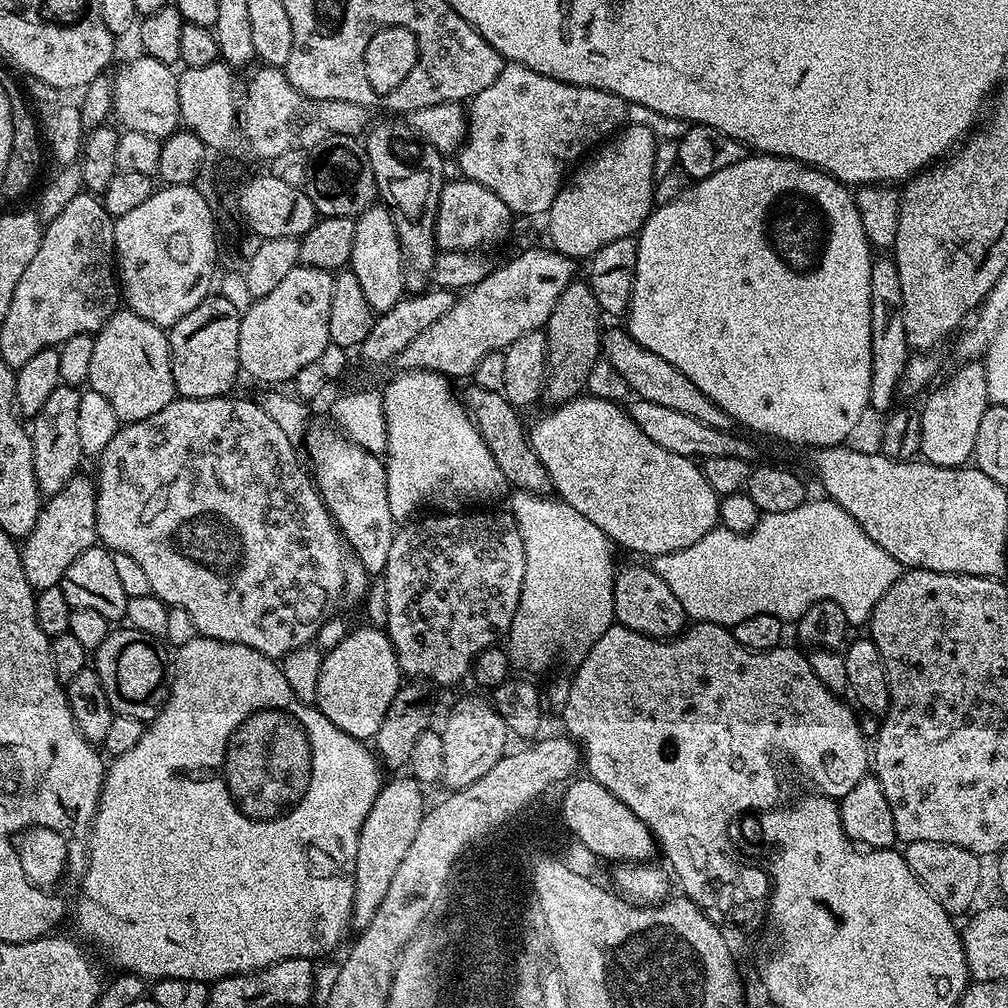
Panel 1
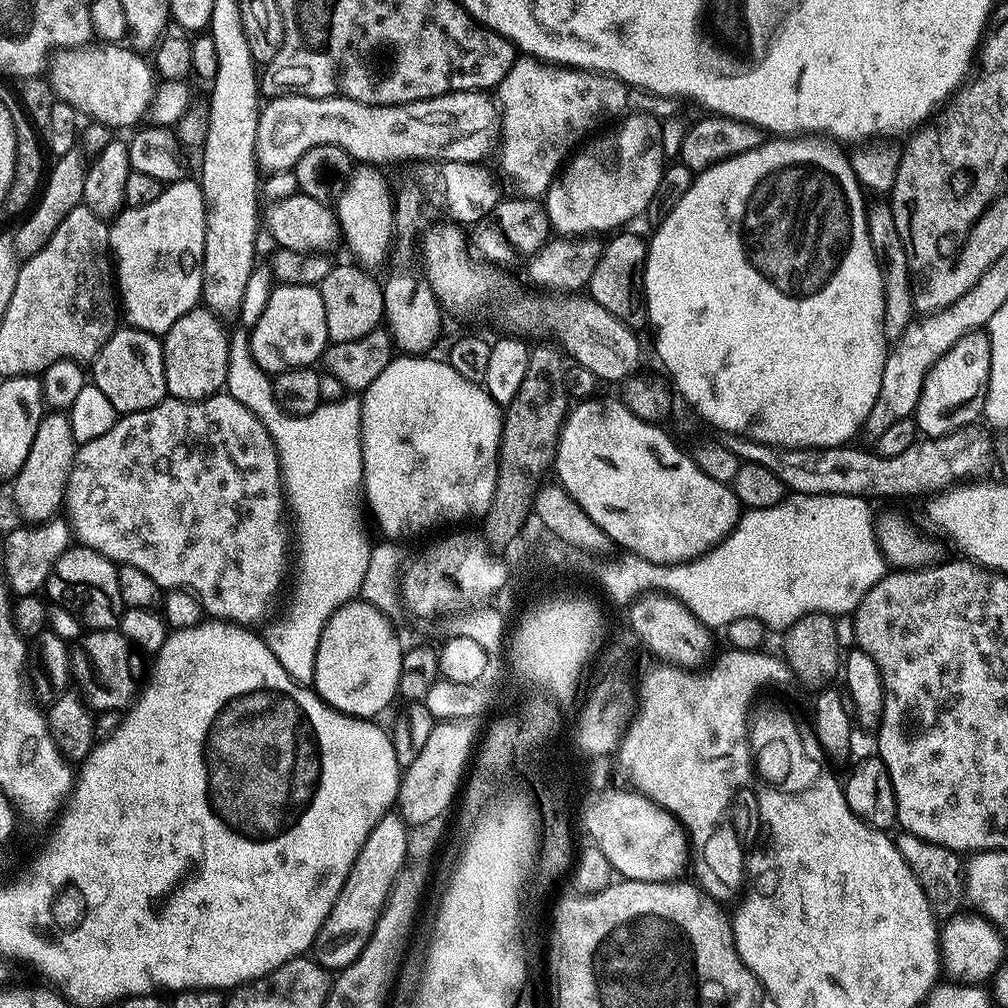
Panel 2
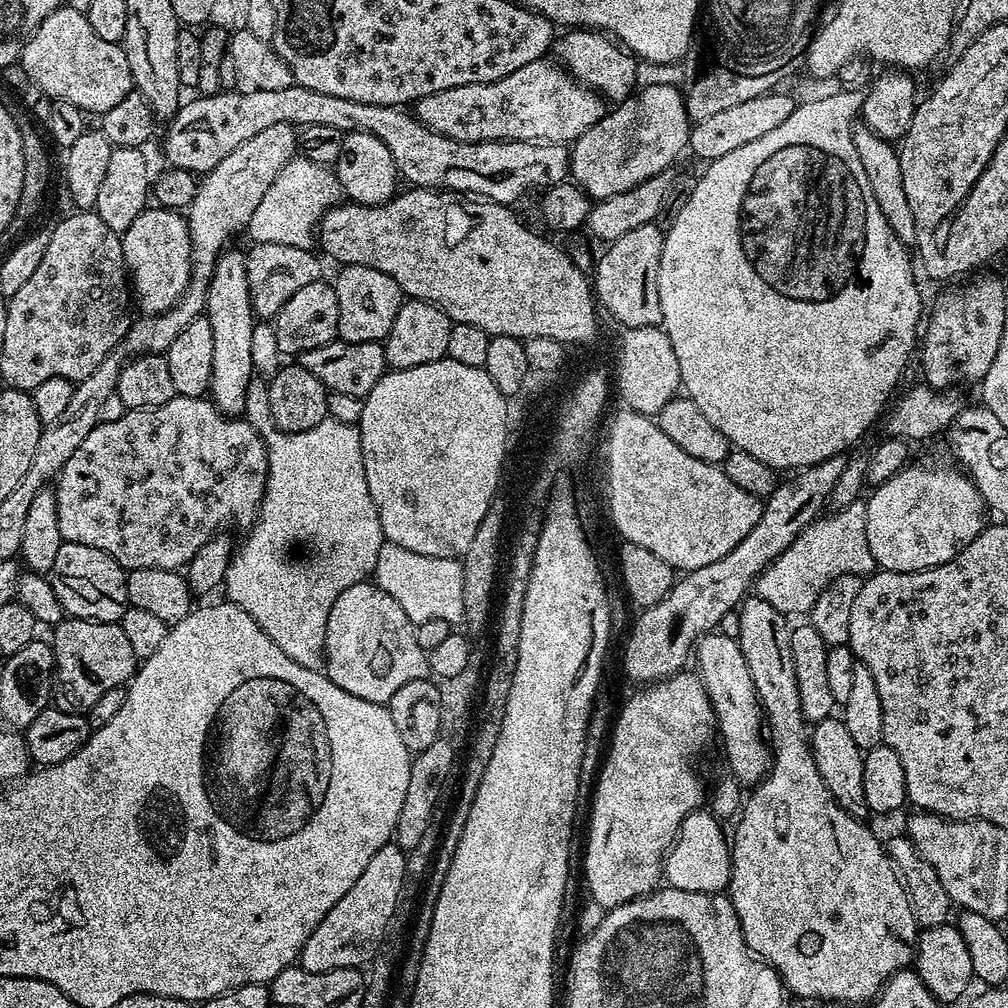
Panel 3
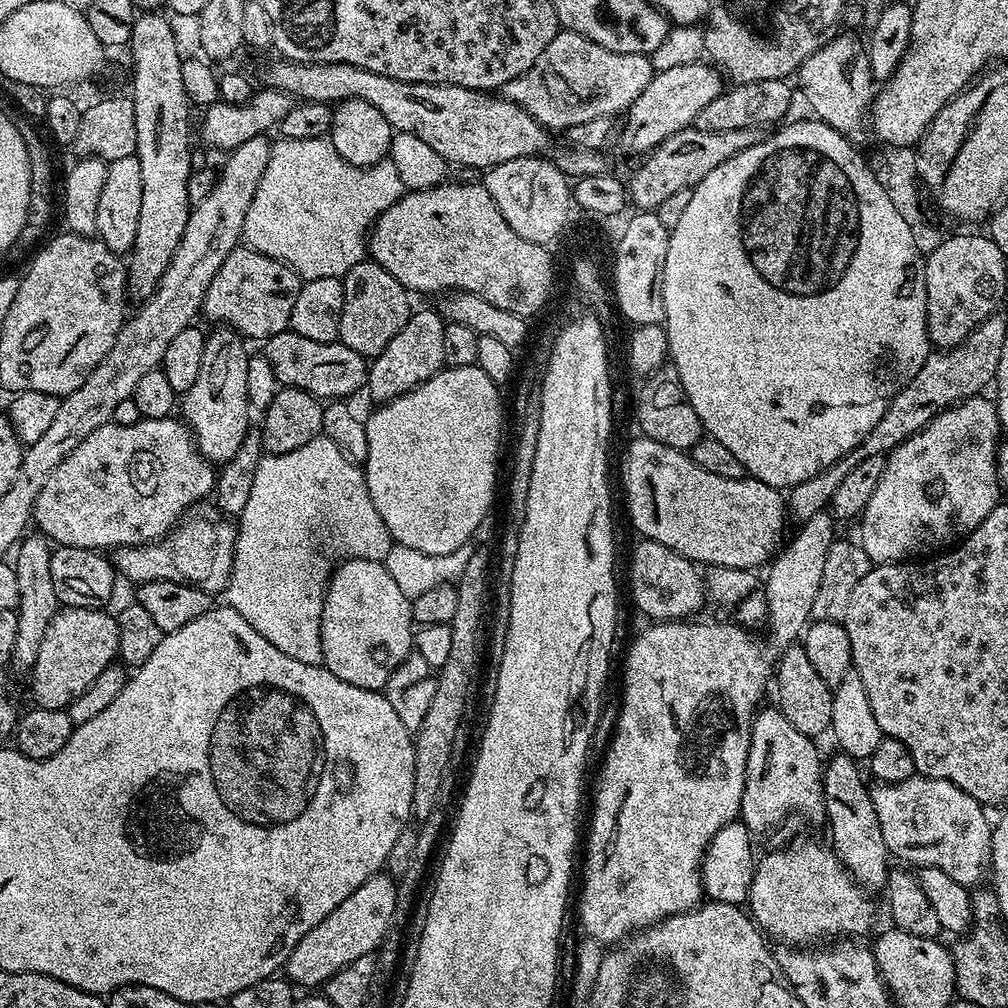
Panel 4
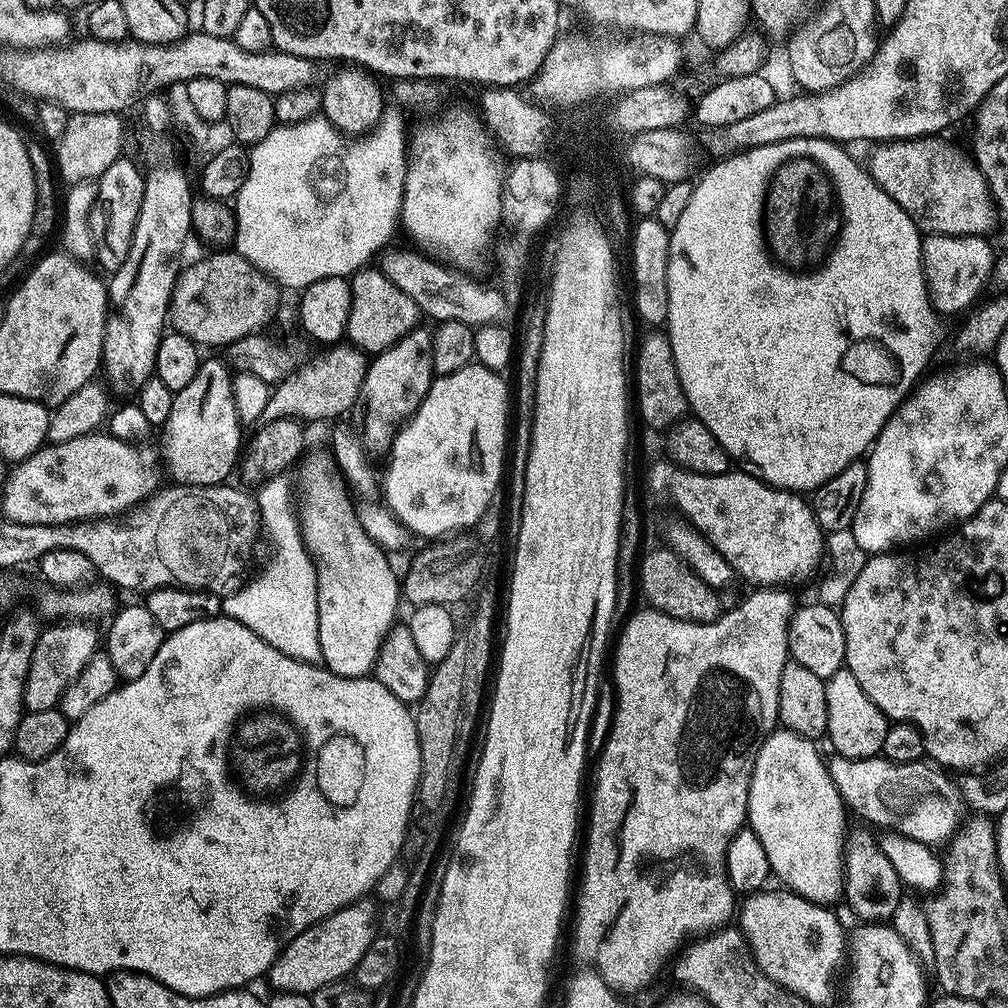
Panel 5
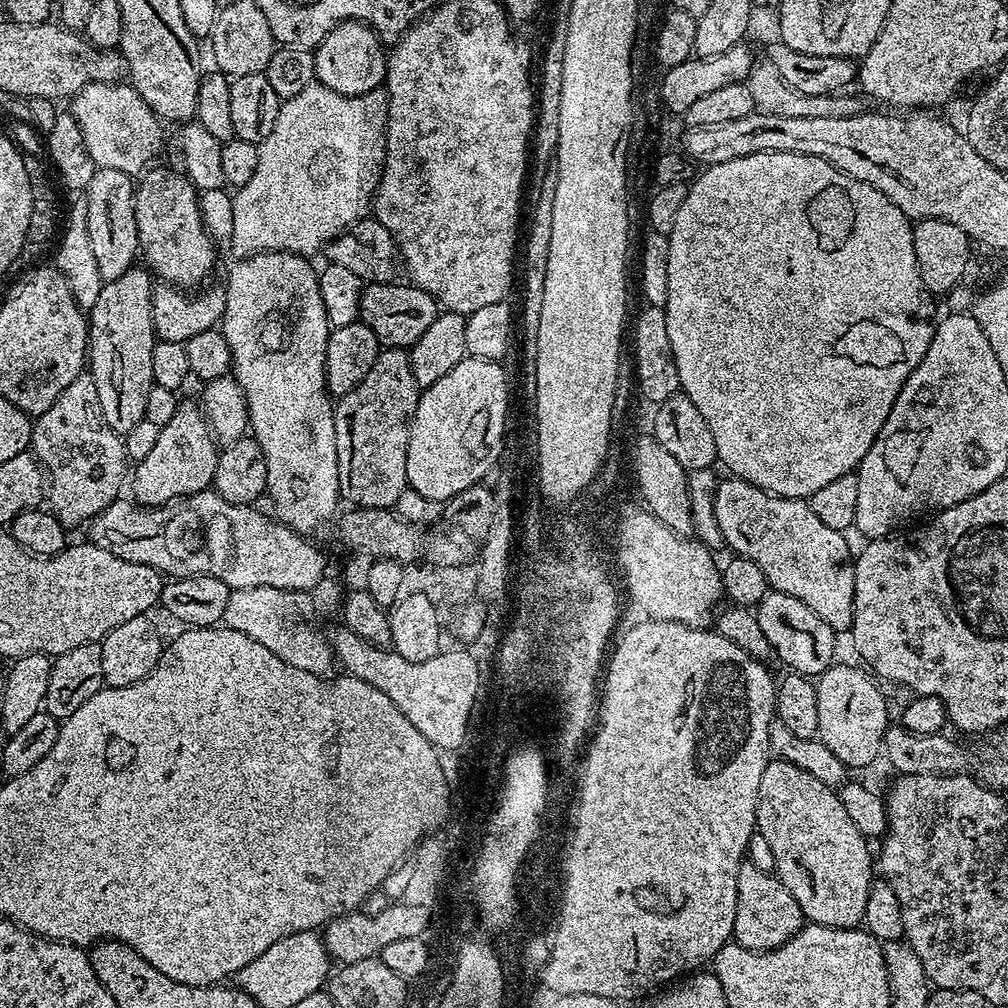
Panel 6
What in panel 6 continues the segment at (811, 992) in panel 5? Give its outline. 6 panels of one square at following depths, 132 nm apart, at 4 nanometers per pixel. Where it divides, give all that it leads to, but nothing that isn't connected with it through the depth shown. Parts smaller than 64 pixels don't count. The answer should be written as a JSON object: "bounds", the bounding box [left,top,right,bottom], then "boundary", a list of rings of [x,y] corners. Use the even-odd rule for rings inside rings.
{"bounds":[732,862,804,952],"boundary":[[[744,862],[738,870],[736,881],[738,898],[732,931],[735,943],[755,952],[770,952],[773,948],[785,944],[795,932],[804,927],[804,911],[798,906],[794,894],[786,890],[779,876],[763,872],[758,870],[758,866]]]}

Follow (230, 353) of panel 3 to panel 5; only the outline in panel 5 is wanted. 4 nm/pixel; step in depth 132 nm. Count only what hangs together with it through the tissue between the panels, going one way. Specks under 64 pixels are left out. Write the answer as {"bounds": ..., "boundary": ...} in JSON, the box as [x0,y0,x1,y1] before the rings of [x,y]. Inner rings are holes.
{"bounds":[162,358,242,488],"boundary":[[[208,358],[201,359],[200,369],[198,374],[194,374],[193,380],[181,390],[181,392],[174,395],[174,406],[170,410],[170,418],[166,418],[166,422],[162,425],[162,432],[164,432],[164,464],[168,467],[168,472],[177,480],[178,483],[184,484],[188,488],[201,488],[202,486],[210,486],[211,484],[222,484],[229,479],[228,475],[233,475],[234,469],[237,467],[238,461],[242,455],[242,436],[240,440],[240,431],[242,425],[234,410],[234,396],[232,394],[232,378],[233,373],[229,367],[221,360],[208,360]]]}

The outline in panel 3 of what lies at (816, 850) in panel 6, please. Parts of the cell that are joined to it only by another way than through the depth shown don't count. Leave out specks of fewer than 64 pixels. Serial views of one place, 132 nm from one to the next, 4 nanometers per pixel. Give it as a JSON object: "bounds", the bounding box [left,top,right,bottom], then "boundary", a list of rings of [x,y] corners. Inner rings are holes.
{"bounds":[694,630,770,786],"boundary":[[[719,630],[707,632],[702,639],[696,641],[694,647],[694,665],[704,689],[708,691],[708,697],[712,703],[712,709],[716,715],[719,743],[724,743],[724,756],[728,759],[728,768],[733,777],[741,785],[755,786],[768,775],[770,771],[770,744],[766,739],[765,729],[762,727],[762,709],[760,699],[754,690],[754,682],[750,678],[750,666],[746,666],[746,658],[740,649],[739,639],[727,637]]]}

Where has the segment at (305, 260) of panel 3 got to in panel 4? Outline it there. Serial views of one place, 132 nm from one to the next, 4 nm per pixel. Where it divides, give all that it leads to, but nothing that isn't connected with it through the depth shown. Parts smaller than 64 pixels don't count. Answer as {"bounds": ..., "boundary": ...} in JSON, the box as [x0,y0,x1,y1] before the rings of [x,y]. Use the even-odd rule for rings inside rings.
{"bounds":[203,246,301,341],"boundary":[[[237,246],[226,254],[226,262],[222,262],[206,290],[203,319],[213,320],[211,323],[216,326],[230,327],[249,341],[269,340],[274,334],[289,331],[301,283],[290,266],[250,247]]]}

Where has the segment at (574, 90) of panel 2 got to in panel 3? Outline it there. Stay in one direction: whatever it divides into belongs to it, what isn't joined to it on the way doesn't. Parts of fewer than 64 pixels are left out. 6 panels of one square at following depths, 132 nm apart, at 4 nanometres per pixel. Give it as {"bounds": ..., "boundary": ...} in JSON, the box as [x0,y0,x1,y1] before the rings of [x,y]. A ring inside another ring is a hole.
{"bounds":[550,30,637,102],"boundary":[[[568,30],[563,34],[565,36],[557,35],[553,39],[550,52],[567,71],[571,72],[575,80],[579,80],[592,91],[599,92],[608,102],[621,102],[633,94],[637,87],[637,57],[600,30]]]}

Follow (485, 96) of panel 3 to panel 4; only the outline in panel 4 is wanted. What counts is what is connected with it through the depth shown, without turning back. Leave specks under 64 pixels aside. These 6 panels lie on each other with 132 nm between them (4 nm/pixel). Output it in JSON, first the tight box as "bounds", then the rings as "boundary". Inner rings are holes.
{"bounds":[502,30,654,130],"boundary":[[[571,30],[557,31],[556,37],[538,54],[538,62],[530,66],[518,78],[504,85],[502,95],[506,100],[512,100],[522,106],[538,123],[549,130],[561,128],[567,130],[582,122],[590,122],[590,118],[603,116],[615,117],[615,112],[627,113],[628,109],[640,94],[650,85],[654,75],[651,59],[642,54],[618,54],[590,42],[582,34]]]}

